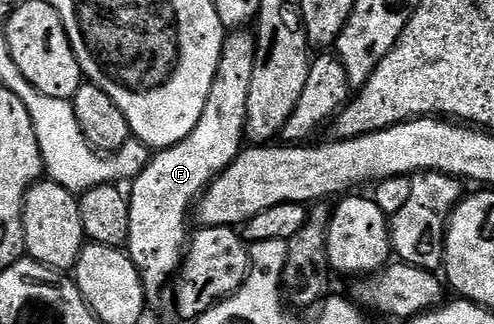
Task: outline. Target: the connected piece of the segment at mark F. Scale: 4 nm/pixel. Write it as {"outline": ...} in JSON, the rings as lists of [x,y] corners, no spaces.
{"outline":[[[233,30],[225,37],[225,48],[221,51],[217,77],[211,82],[211,94],[207,94],[207,106],[203,106],[203,118],[191,130],[183,142],[170,148],[160,149],[146,164],[145,169],[132,181],[133,192],[128,193],[131,210],[131,230],[127,251],[133,264],[141,272],[145,291],[150,297],[157,296],[170,283],[171,277],[180,269],[185,255],[187,241],[191,236],[191,213],[202,192],[221,175],[243,150],[245,139],[245,118],[247,116],[247,94],[251,94],[251,73],[255,70],[257,41],[252,31]]]}

